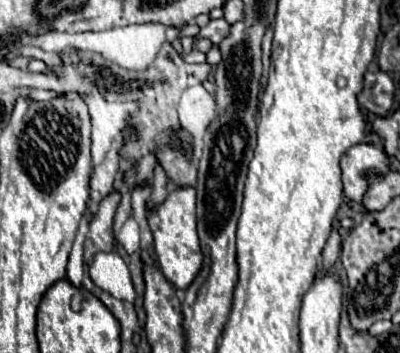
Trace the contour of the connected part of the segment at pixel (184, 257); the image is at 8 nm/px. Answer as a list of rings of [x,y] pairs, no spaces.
[[[192,187],[174,189],[156,213],[148,213],[148,223],[154,233],[154,249],[166,281],[170,281],[174,289],[188,289],[204,263],[204,255],[196,235],[196,191]]]

